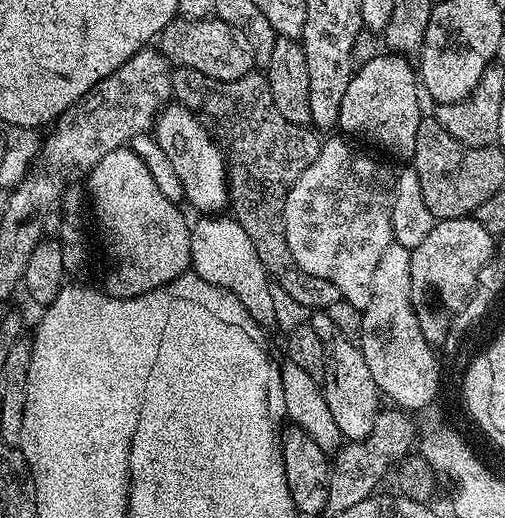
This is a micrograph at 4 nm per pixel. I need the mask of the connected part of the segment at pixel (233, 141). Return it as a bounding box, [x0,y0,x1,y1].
[172,66,341,312]

